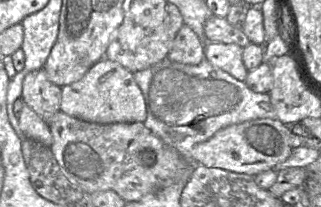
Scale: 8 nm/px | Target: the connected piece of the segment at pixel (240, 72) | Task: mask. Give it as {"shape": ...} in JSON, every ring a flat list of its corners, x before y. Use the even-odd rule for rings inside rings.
{"shape":[[206,42,204,44,204,58,211,65,244,82,248,70,242,61,242,51,243,47,232,43]]}

